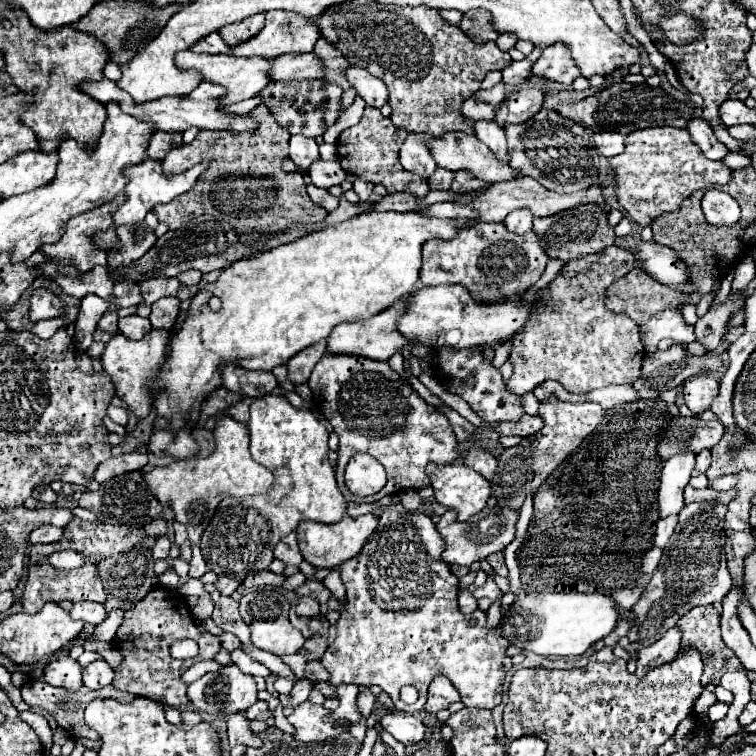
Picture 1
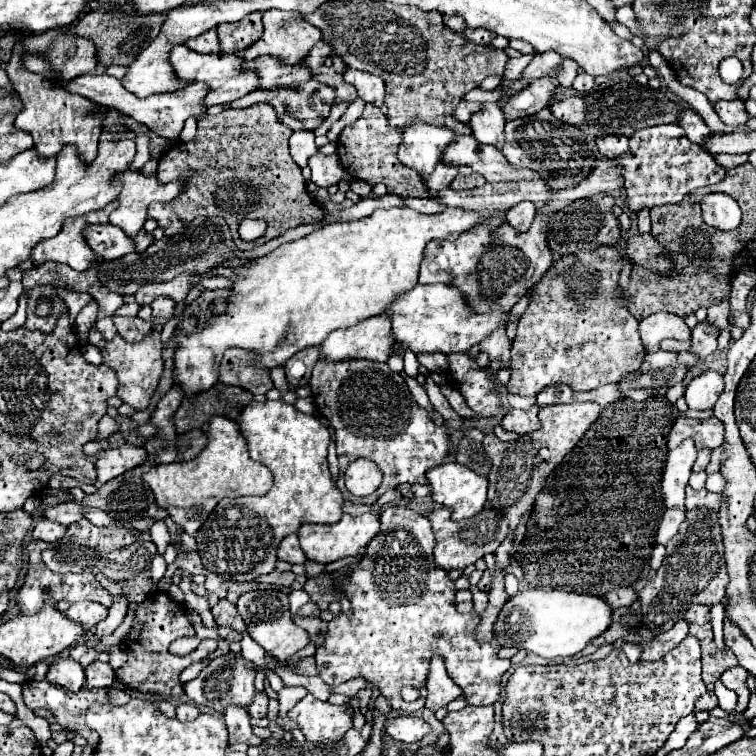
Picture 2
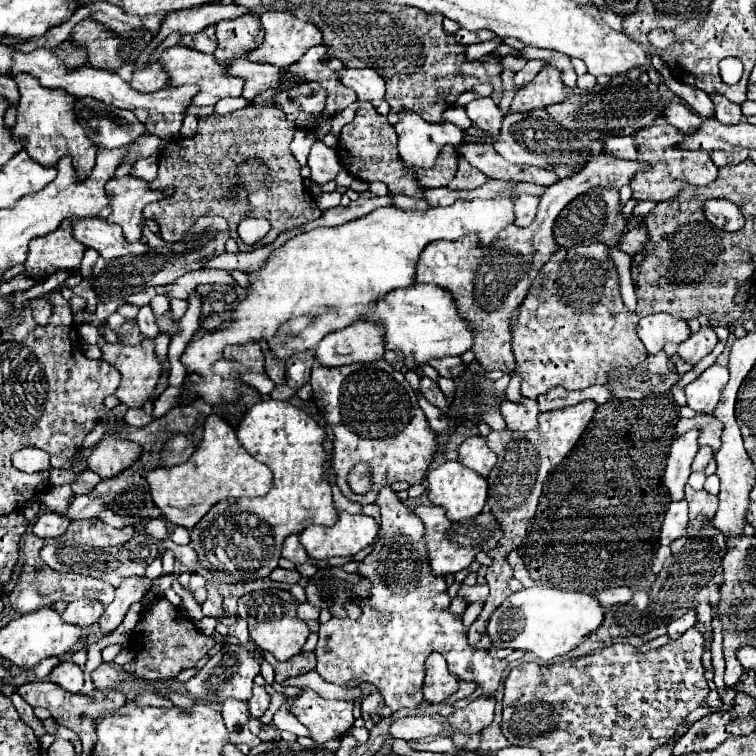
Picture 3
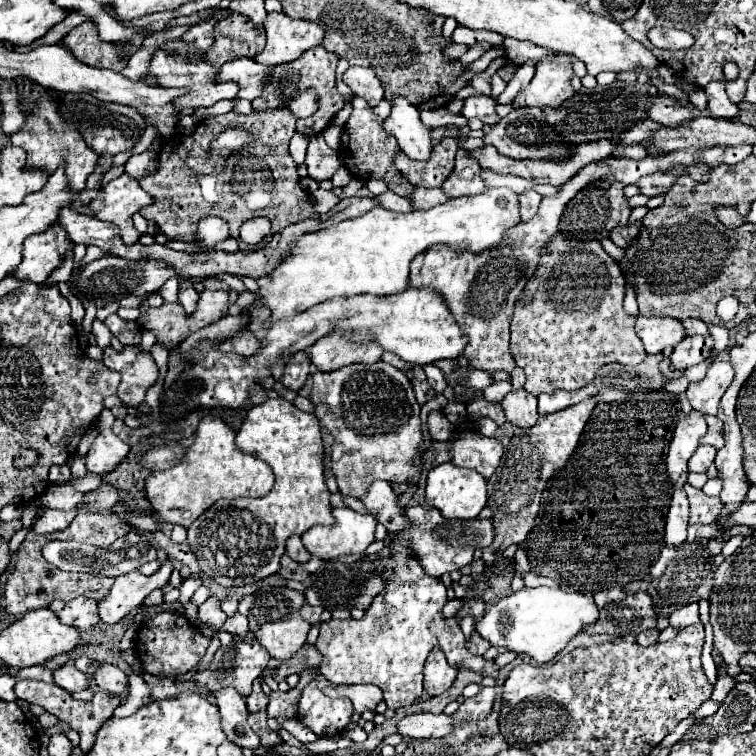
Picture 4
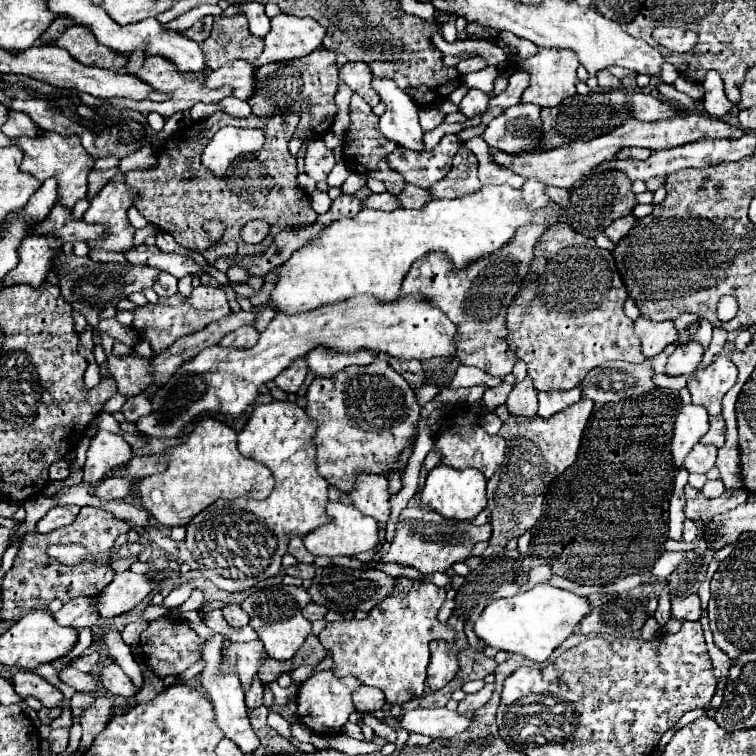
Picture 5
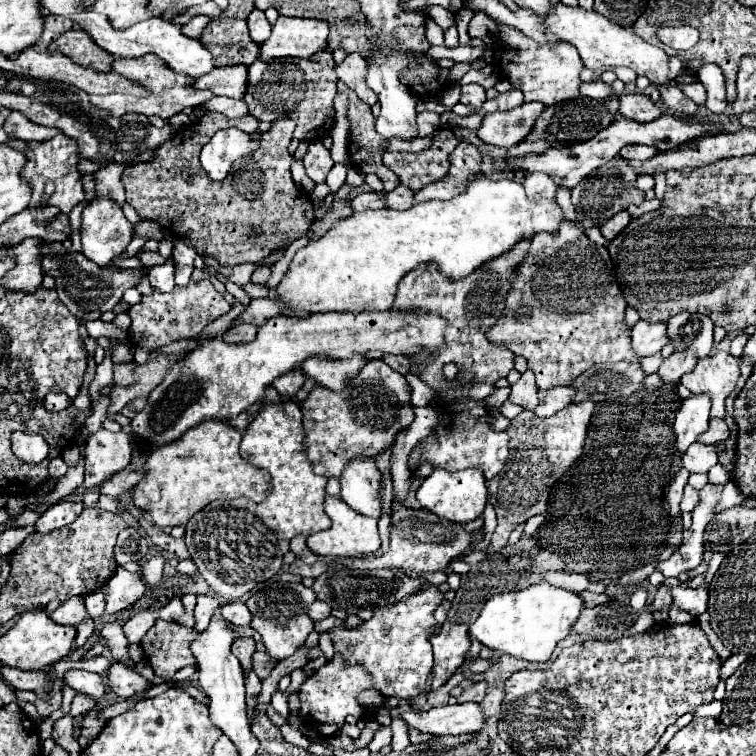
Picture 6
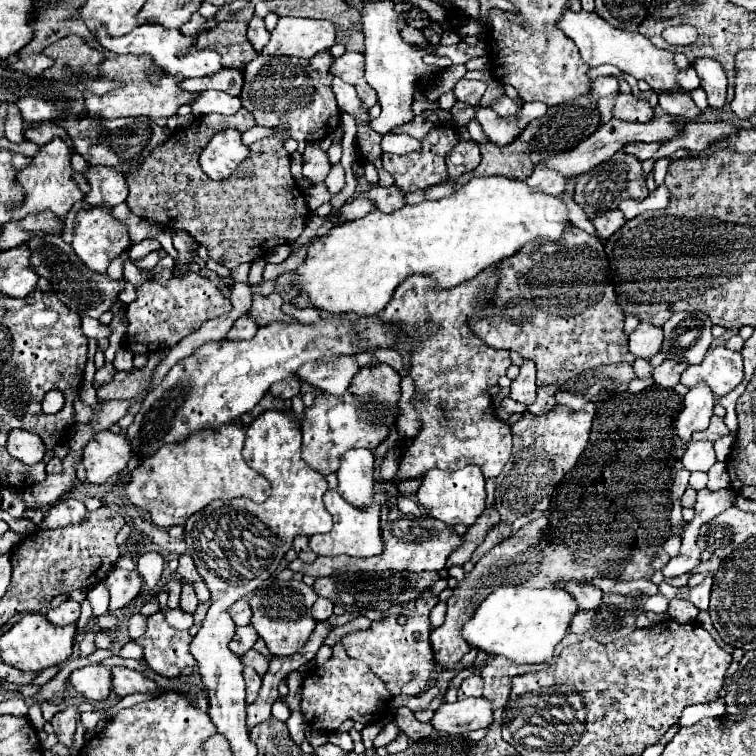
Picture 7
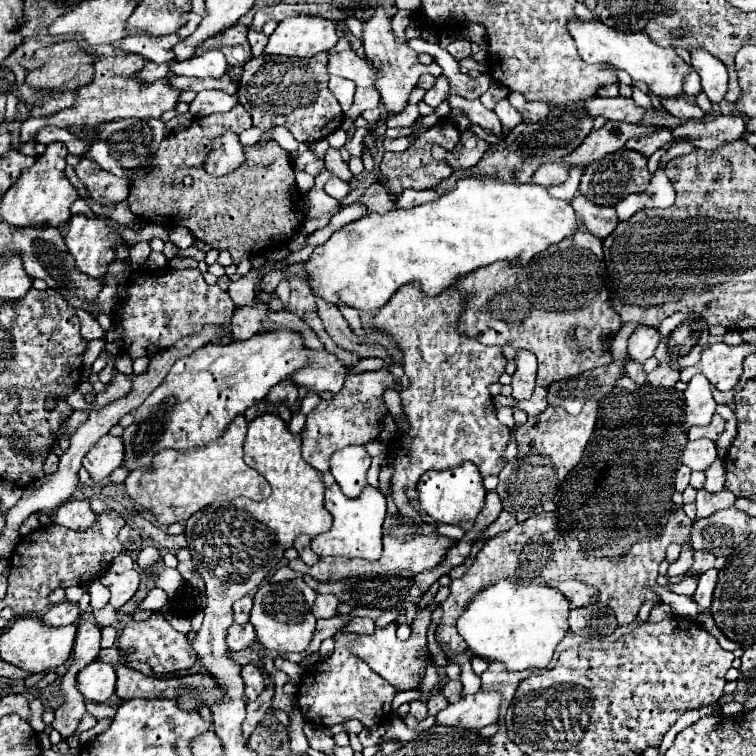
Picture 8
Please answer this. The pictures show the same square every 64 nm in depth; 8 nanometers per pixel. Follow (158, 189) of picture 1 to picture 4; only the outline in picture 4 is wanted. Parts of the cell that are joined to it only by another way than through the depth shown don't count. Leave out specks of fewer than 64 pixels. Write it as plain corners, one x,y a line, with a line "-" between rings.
122,174
102,188
100,196
92,204
92,210
98,220
112,222
120,228
124,244
136,244
140,240
140,232
134,228
132,216
152,200
154,196
144,192
138,180

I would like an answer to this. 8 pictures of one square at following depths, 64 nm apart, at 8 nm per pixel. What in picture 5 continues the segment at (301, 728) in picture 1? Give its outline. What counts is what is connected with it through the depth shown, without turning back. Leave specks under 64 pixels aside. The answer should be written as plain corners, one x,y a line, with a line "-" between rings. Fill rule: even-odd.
323,670
313,674
300,687
297,696
297,712
299,717
308,724
308,728
318,732
320,736
334,736
348,722
348,716
354,712
352,690
358,688
358,680
350,678
338,679
333,672
-
319,722
319,723
318,723
-
320,726
320,728
316,728

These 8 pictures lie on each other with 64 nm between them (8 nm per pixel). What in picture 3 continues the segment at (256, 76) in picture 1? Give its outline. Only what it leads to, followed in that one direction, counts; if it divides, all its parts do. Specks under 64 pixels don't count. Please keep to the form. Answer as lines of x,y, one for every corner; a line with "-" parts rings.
172,46
168,50
164,50
160,54
160,62
162,62
162,68
168,72
168,78
172,82
172,86
182,86
182,84
198,84
200,86
200,92
198,96
192,100
194,106
214,106
218,100
222,98
238,98
242,94
242,88
244,88
244,80
242,78
236,78
236,76
230,76
226,70
228,66
232,64
232,60
216,60
212,54
202,54
202,52
196,52
192,48
186,48
186,46

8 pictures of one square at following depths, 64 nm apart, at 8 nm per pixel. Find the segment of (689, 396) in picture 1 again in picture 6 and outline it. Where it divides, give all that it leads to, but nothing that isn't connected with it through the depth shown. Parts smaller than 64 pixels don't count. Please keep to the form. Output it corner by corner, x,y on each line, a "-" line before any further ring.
716,352
714,356
702,358
696,370
682,376
680,382
692,394
710,396
710,416
724,416
724,400
734,390
739,377
738,358
726,352

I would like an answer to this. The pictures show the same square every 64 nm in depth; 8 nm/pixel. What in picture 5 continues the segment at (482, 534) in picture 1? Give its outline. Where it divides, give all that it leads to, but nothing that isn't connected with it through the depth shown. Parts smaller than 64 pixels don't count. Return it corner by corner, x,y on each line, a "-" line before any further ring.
406,508
400,514
398,532
390,544
390,552
382,558
382,562
396,562
402,566
414,566
424,574
446,572
456,562
466,562
472,556
472,548
476,542
490,540
492,526
490,522
482,526
474,526
472,522
446,520
434,510
422,508

